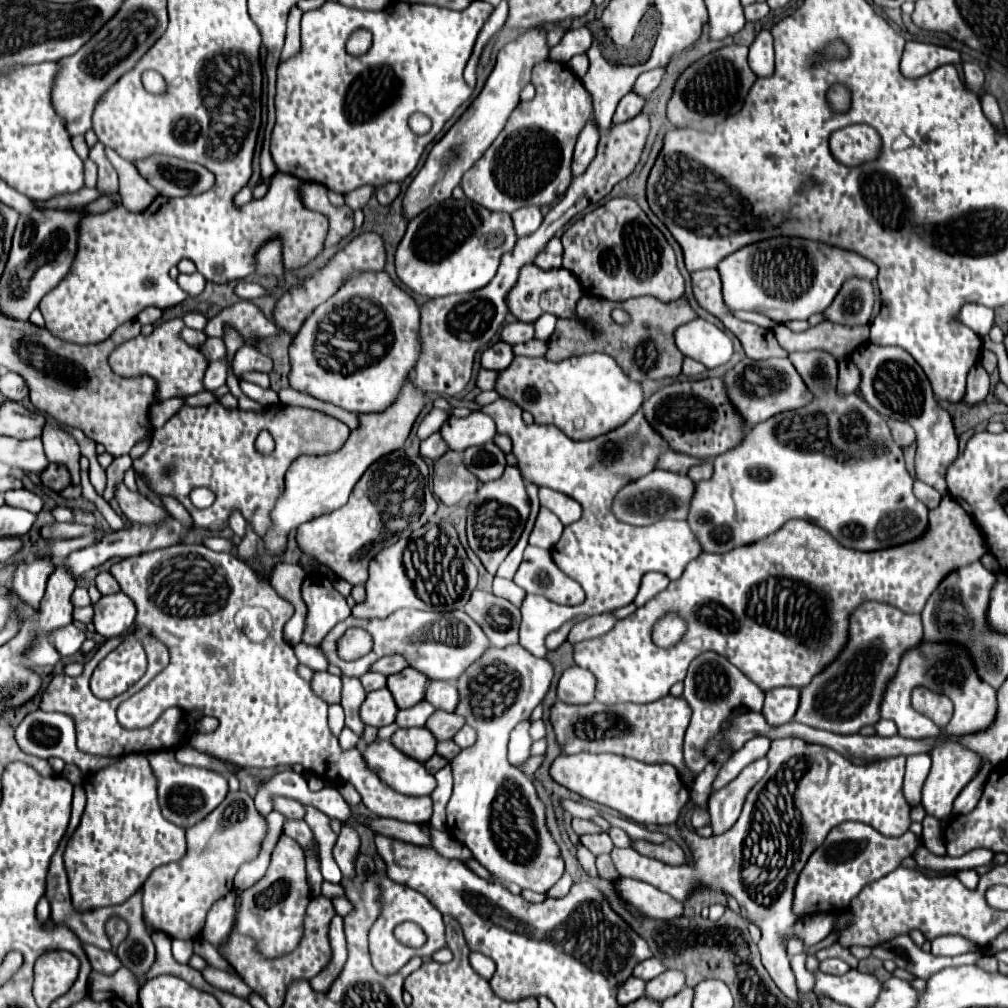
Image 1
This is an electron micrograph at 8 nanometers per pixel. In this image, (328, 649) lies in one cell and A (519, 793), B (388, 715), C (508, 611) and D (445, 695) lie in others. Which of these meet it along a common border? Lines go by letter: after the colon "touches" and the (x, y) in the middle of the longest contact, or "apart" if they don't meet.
A: touches (472, 663)
B: apart
C: touches (477, 624)
D: touches (443, 680)

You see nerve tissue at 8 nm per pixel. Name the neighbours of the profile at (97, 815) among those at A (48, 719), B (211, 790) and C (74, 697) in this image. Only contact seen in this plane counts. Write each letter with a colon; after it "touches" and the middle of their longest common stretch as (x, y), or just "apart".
A: touches (104, 767)
B: touches (157, 796)
C: touches (134, 752)

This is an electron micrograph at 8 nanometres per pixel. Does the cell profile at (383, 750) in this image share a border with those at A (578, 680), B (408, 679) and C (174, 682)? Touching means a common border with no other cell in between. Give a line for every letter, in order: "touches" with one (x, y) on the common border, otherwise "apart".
A: apart
B: apart
C: touches (384, 782)

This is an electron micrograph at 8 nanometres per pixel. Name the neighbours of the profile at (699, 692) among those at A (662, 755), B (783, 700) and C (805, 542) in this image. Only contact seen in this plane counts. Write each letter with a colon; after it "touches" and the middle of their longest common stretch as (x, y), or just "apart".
A: touches (687, 727)
B: touches (763, 701)
C: touches (730, 663)

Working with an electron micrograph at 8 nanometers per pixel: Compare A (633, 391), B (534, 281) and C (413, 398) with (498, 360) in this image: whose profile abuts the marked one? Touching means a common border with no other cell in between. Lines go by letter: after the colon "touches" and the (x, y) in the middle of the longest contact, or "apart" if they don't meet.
A: touches (508, 365)
B: apart
C: apart

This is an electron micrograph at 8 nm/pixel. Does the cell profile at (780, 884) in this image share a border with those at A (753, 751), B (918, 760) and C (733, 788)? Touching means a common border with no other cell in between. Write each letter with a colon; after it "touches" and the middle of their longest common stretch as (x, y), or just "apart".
A: touches (768, 748)
B: touches (903, 783)
C: touches (745, 797)

